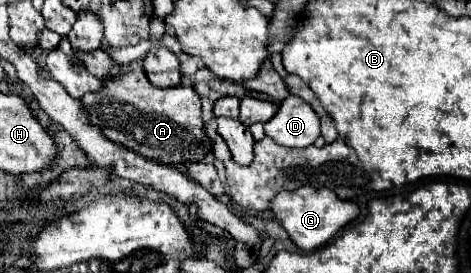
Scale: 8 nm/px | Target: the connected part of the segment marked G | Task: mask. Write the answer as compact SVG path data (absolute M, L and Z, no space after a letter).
M301 187L299 191L283 191L271 201L271 209L289 233L291 241L303 249L313 251L321 245L325 245L339 229L343 229L347 223L351 223L359 215L359 207L353 201L341 201L333 191L327 189L313 189L313 187Z

